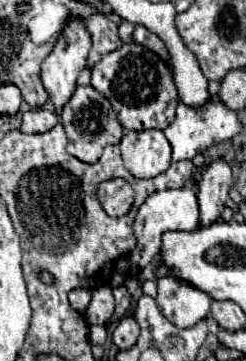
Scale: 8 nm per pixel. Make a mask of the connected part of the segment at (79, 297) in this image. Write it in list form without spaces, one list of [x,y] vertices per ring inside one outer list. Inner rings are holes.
[[[74,289],[74,291],[68,295],[70,305],[72,305],[76,311],[80,311],[80,313],[84,313],[84,309],[88,307],[90,297],[92,297],[90,289]]]

